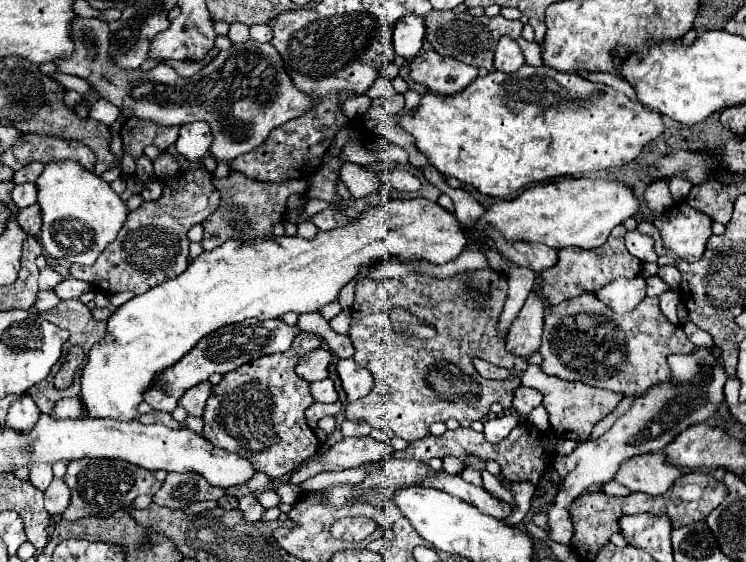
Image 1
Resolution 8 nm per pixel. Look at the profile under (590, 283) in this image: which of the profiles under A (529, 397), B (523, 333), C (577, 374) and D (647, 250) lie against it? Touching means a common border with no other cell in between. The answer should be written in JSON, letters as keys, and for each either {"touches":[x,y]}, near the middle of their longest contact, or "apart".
{"A":"apart","B":{"touches":[540,297]},"C":{"touches":[571,299]},"D":{"touches":[628,251]}}

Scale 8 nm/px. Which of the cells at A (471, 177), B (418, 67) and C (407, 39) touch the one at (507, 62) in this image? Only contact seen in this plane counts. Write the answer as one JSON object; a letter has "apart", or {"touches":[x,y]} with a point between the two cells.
{"A":{"touches":[509,72]},"B":"apart","C":"apart"}

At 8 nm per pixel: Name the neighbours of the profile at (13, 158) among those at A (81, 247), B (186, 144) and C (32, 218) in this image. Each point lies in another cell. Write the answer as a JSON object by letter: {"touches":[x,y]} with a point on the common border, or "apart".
{"A":{"touches":[76,162]},"B":"apart","C":"apart"}

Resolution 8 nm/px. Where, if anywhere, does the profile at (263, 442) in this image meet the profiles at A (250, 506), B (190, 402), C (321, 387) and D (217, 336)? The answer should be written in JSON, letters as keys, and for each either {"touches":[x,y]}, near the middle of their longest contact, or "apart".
{"A":"apart","B":{"touches":[206,401]},"C":{"touches":[310,393]},"D":{"touches":[262,355]}}

